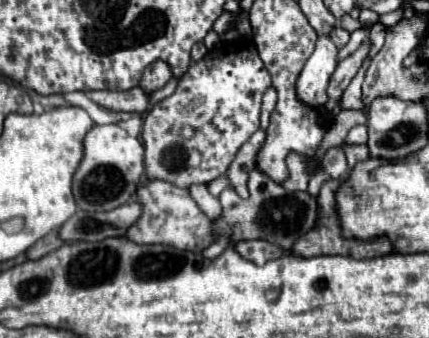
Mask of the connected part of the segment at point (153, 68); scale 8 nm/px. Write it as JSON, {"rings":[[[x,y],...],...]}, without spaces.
{"rings":[[[155,61],[155,63],[151,63],[151,65],[143,71],[143,77],[141,77],[141,81],[139,81],[139,87],[141,87],[145,93],[151,93],[151,91],[155,91],[155,89],[161,89],[169,79],[171,79],[169,65],[163,63],[163,61]]]}

